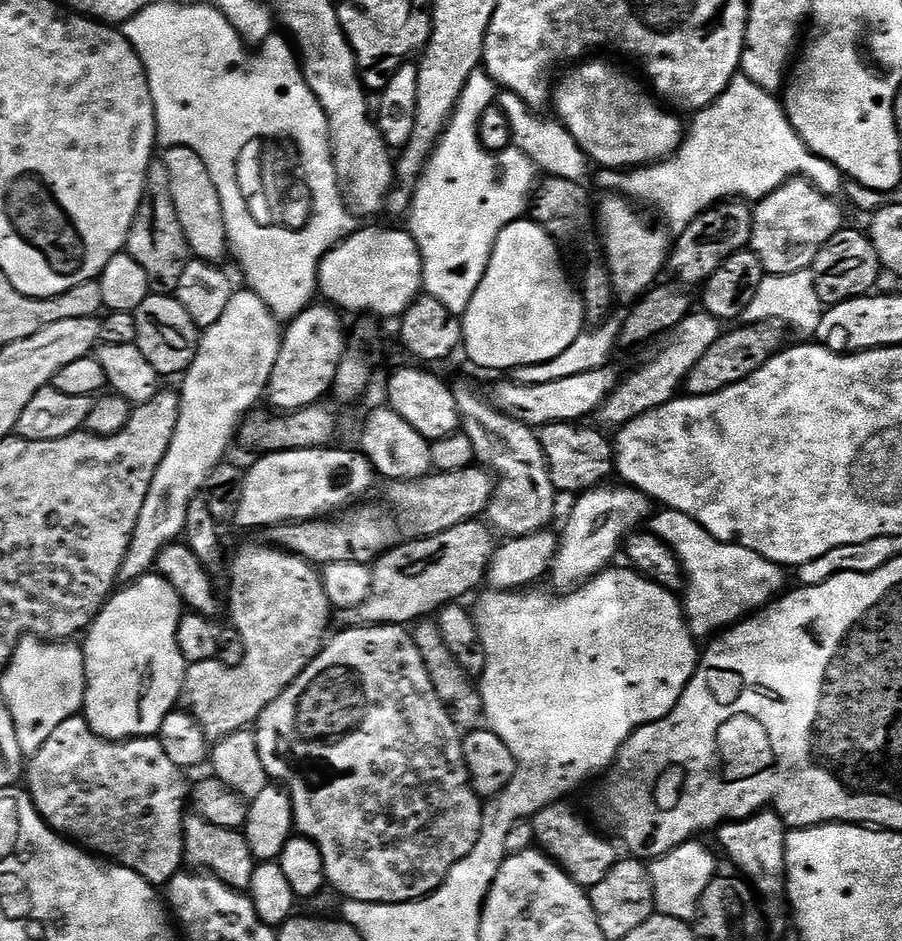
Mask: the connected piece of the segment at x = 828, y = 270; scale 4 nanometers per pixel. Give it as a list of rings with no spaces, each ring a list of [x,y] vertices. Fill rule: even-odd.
[[[845,226],[841,228],[826,246],[814,258],[811,269],[814,274],[814,286],[818,290],[820,303],[825,306],[841,304],[859,296],[867,296],[880,280],[882,265],[878,258],[878,250],[874,250],[871,235],[867,231],[859,232],[856,228]]]

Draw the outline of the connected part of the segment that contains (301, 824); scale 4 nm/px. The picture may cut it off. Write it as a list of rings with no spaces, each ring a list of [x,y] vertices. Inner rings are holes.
[[[374,624],[371,626],[348,626],[340,632],[336,637],[333,635],[331,639],[325,643],[320,649],[320,653],[316,655],[306,666],[306,670],[302,670],[302,674],[293,682],[286,691],[274,702],[270,702],[270,706],[266,706],[266,710],[260,716],[254,725],[256,733],[256,741],[258,742],[258,752],[262,754],[262,766],[266,766],[266,774],[269,781],[275,782],[283,787],[292,800],[292,822],[295,831],[301,836],[307,836],[309,840],[313,840],[318,846],[318,850],[322,850],[322,858],[326,862],[326,874],[328,875],[328,884],[336,887],[341,892],[341,897],[349,900],[357,900],[363,904],[409,904],[411,900],[423,900],[425,896],[431,896],[437,888],[444,885],[444,879],[450,874],[450,870],[454,870],[454,866],[458,862],[462,862],[462,858],[466,858],[466,854],[470,854],[470,850],[474,850],[474,846],[480,837],[482,830],[482,814],[486,810],[481,797],[477,796],[472,788],[472,782],[468,774],[468,767],[464,761],[464,741],[462,739],[461,729],[456,727],[452,721],[452,714],[448,711],[448,707],[438,698],[438,694],[434,690],[434,682],[430,680],[430,674],[426,670],[426,662],[422,662],[422,654],[418,654],[418,646],[414,639],[413,633],[407,627],[398,624]]]

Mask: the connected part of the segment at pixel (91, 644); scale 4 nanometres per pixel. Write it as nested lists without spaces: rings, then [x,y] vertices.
[[[159,574],[139,576],[109,596],[107,604],[96,615],[96,621],[87,628],[82,640],[84,669],[88,679],[82,715],[94,734],[107,740],[152,738],[159,733],[167,716],[177,711],[184,694],[184,679],[189,666],[178,646],[181,617],[182,601],[178,590],[174,590],[174,586],[170,586],[170,582]]]

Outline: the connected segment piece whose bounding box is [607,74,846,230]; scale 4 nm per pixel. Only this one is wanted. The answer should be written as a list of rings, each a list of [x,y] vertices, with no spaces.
[[[737,74],[728,83],[728,89],[691,120],[680,149],[667,160],[607,173],[619,195],[657,208],[669,229],[683,230],[713,204],[733,198],[745,202],[760,200],[788,180],[809,180],[822,194],[833,198],[839,197],[846,185],[839,168],[805,146],[788,121],[783,103],[746,75]]]

